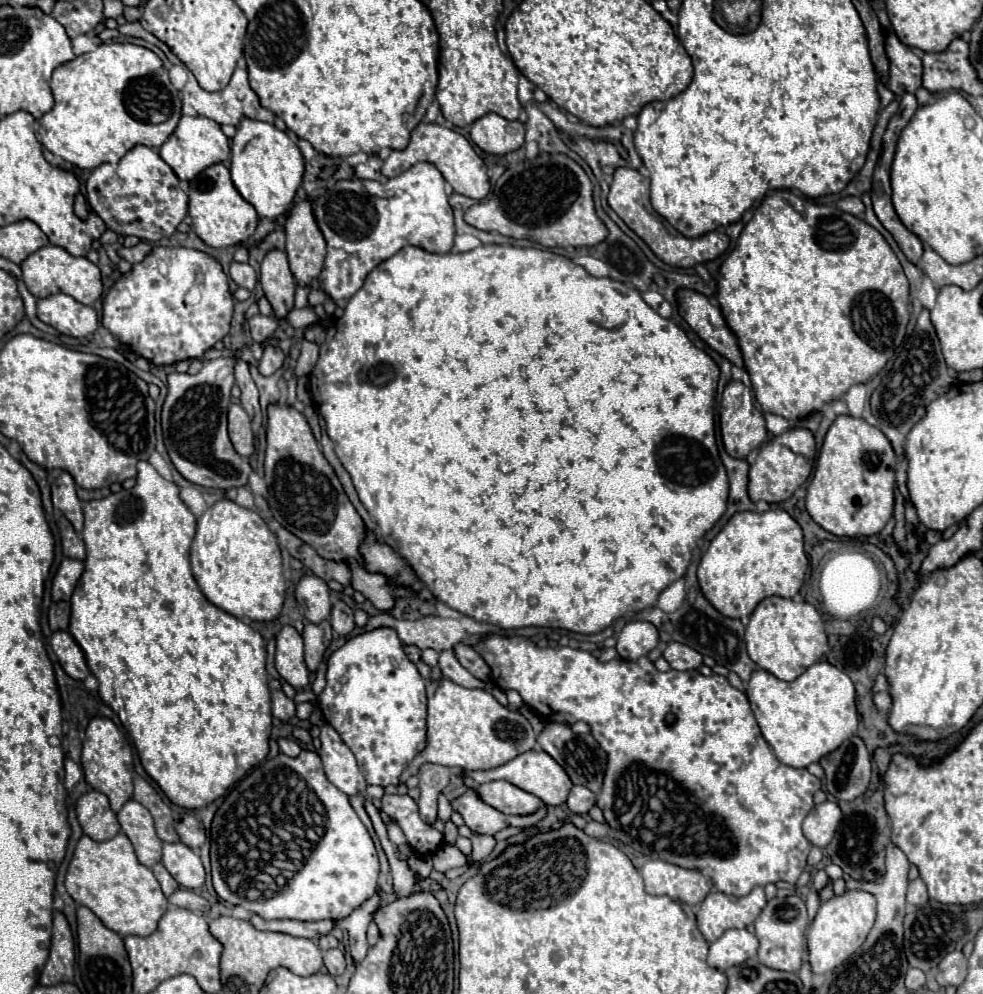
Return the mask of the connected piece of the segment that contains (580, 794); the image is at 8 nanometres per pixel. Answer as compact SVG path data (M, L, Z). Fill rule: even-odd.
M573 786L567 796L567 808L579 816L587 816L589 808L595 804L595 794L585 786Z

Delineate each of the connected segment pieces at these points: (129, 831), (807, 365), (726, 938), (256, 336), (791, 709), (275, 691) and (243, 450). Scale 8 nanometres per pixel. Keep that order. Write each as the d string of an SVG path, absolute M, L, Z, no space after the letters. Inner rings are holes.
M129 800L123 804L123 808L117 812L117 820L121 824L121 830L131 840L137 860L145 866L153 866L161 860L161 840L153 826L153 816L145 806L141 806L135 800Z
M771 190L763 198L761 208L755 212L751 222L743 228L737 240L737 248L727 256L727 260L721 266L717 300L721 304L721 312L725 314L729 328L739 338L745 368L751 376L755 400L761 404L765 412L779 414L787 420L799 420L815 410L821 410L823 404L839 398L853 384L863 384L863 382L869 382L873 376L877 376L893 354L891 346L897 344L897 340L903 340L907 322L909 322L909 280L899 264L899 258L891 250L891 246L885 242L885 238L861 218L841 212L835 206L819 206L819 204L807 202L805 198L793 194L791 190Z
M727 930L719 940L711 942L707 964L725 972L731 966L743 964L749 958L757 956L759 940L747 930Z
M255 314L249 318L249 326L251 326L251 336L255 342L263 342L265 338L273 336L273 332L277 330L277 324L273 318L263 316L263 314Z
M815 662L793 682L779 680L767 670L755 670L747 684L747 696L757 724L775 756L791 768L807 768L823 754L841 746L859 726L855 688L851 678L829 662Z
M277 678L269 682L269 690L271 690L271 700L273 700L273 716L283 722L289 720L295 714L295 702L285 696L285 692L281 690L281 682Z
M231 404L229 408L229 438L241 456L249 458L253 454L251 420L239 404Z

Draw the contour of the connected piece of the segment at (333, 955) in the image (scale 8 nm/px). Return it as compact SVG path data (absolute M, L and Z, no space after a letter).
M339 948L323 952L323 962L325 962L331 976L339 976L339 974L345 972L345 956Z

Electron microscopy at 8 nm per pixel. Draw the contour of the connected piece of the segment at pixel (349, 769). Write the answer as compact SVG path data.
M331 726L321 728L321 760L329 782L335 784L341 792L347 796L365 792L365 778L357 768L353 752Z

